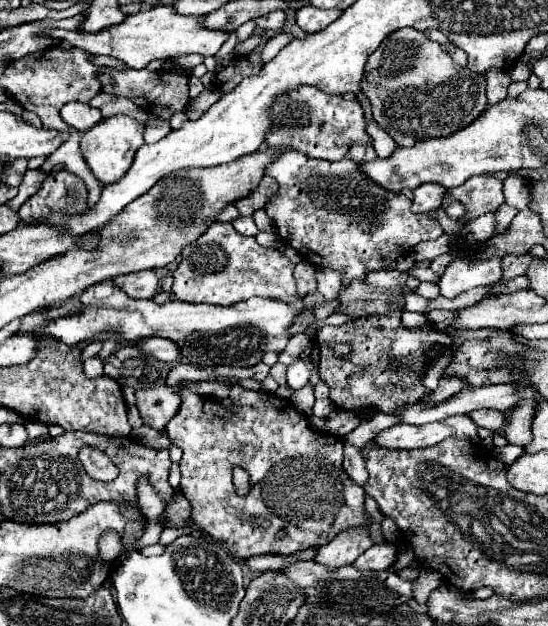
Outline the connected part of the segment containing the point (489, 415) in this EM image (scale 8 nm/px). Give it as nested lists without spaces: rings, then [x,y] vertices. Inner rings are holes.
[[[475,410],[473,414],[469,414],[469,418],[481,426],[481,428],[489,428],[493,432],[497,432],[499,428],[503,428],[505,424],[505,414],[499,410]]]

